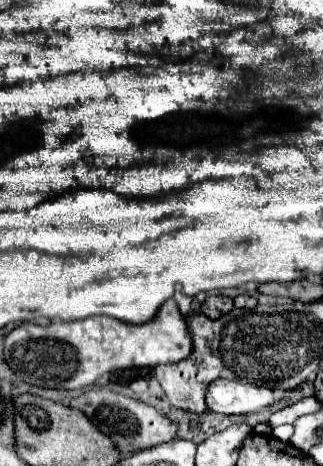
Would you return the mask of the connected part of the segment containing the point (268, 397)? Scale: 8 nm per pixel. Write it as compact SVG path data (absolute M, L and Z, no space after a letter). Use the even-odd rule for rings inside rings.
M216 379L206 389L206 407L212 413L240 415L260 411L274 403L274 393L252 383L236 383L230 379Z

